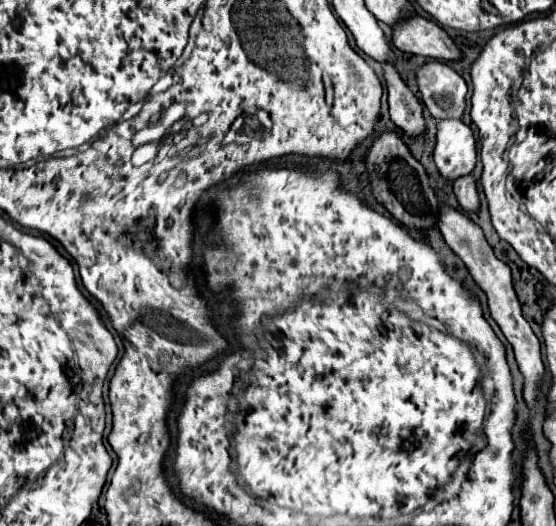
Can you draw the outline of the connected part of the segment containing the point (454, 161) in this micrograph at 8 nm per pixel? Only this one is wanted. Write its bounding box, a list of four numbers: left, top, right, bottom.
[433,120,477,180]

